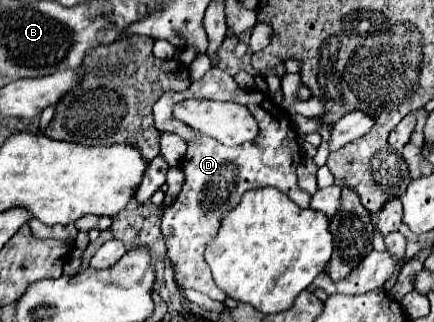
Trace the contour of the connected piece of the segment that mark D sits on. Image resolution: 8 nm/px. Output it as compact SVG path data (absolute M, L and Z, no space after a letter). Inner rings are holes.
M211 68L199 82L193 82L185 92L165 92L153 106L155 128L161 132L175 132L187 142L187 154L181 162L181 170L185 174L185 184L179 198L163 210L161 216L161 234L167 246L167 256L175 268L175 278L179 286L193 288L197 292L207 294L213 300L225 302L225 292L221 292L213 278L211 268L207 266L203 254L221 228L221 220L227 212L237 208L241 196L247 190L271 186L279 192L287 194L299 208L309 208L311 196L297 186L297 166L301 162L301 146L297 132L291 126L291 118L277 106L265 92L247 90L235 84L235 80L219 68ZM195 98L200 100L231 101L243 104L259 122L259 134L255 140L245 142L241 146L223 146L221 142L203 136L201 132L185 126L183 122L173 118L173 106L180 101Z

